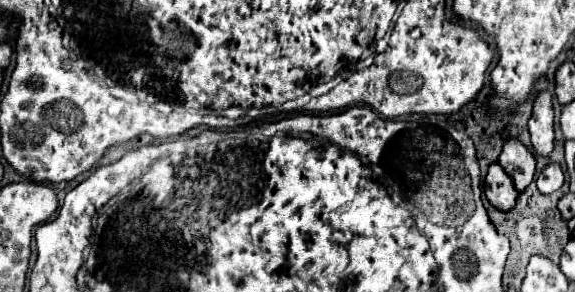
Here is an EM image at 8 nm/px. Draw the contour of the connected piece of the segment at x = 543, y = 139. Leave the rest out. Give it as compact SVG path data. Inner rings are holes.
M547 90L539 92L533 102L529 132L535 152L541 156L549 156L553 150L553 106L551 106L551 94Z

